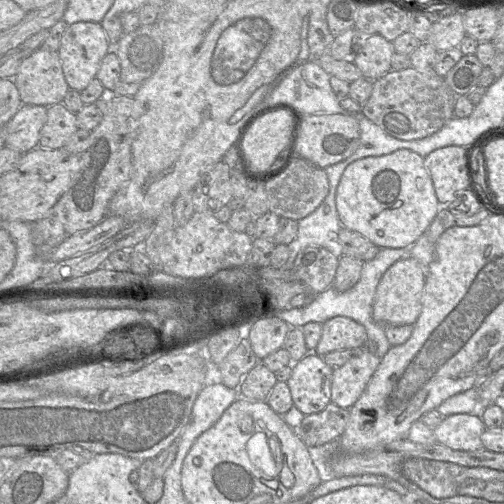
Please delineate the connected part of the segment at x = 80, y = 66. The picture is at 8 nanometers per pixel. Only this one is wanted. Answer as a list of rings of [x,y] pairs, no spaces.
[[[76,22],[68,25],[58,54],[69,88],[83,91],[96,78],[102,60],[111,48],[100,23]]]

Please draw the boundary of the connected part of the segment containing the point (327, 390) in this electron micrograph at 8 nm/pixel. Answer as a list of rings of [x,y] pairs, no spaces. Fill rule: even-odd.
[[[315,352],[307,353],[298,362],[292,363],[292,374],[287,380],[293,404],[304,416],[321,412],[331,402],[331,381],[333,370]]]

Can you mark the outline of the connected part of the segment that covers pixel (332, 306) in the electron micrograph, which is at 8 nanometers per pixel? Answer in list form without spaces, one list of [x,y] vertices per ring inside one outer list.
[[[380,248],[378,254],[373,259],[363,261],[364,263],[360,279],[349,290],[338,292],[331,286],[318,294],[309,305],[291,310],[278,310],[275,316],[286,322],[290,327],[302,327],[309,322],[318,322],[323,324],[325,321],[337,316],[351,318],[365,327],[367,339],[376,343],[376,355],[382,358],[388,352],[391,345],[386,338],[384,326],[376,323],[372,318],[374,296],[377,285],[386,270],[393,263],[405,257],[410,257],[408,256],[408,249]]]

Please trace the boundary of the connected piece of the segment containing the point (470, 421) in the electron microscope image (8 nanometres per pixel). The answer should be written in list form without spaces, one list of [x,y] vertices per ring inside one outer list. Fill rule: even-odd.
[[[453,414],[446,416],[435,427],[436,442],[453,450],[475,451],[484,448],[481,435],[485,425],[479,414]]]

